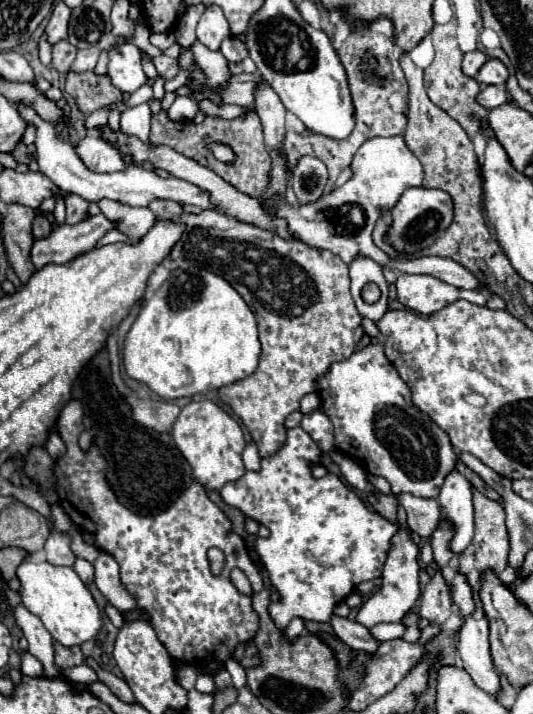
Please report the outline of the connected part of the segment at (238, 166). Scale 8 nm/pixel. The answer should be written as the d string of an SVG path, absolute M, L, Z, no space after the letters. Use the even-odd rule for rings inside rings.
M161 111L157 117L151 119L151 143L153 145L167 145L167 147L173 147L175 151L183 153L185 157L191 157L195 161L199 159L207 159L209 163L209 169L213 169L223 181L227 181L229 185L233 185L235 189L239 189L241 193L249 195L249 197L255 197L255 199L261 199L263 193L267 191L267 185L269 185L269 171L271 171L271 157L269 157L269 151L263 143L263 127L261 127L261 121L257 119L257 113L251 111L243 117L237 117L237 119L223 119L223 117L213 117L213 115L207 115L203 123L175 123L167 117L165 111ZM211 143L223 143L223 145L229 145L235 153L235 161L231 163L221 163L215 159L215 155L211 153L209 145Z

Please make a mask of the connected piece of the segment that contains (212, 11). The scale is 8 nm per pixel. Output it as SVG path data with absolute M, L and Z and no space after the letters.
M207 7L197 25L197 41L201 41L211 51L219 51L225 37L229 37L229 23L225 23L221 7Z

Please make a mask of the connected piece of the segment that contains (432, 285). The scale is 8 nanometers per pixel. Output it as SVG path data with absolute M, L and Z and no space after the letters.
M399 275L397 279L397 293L399 301L417 313L431 315L435 311L441 311L453 301L467 299L469 303L475 303L479 307L487 305L487 295L479 291L465 291L459 287L449 287L447 283L441 283L439 279L433 279L431 275Z

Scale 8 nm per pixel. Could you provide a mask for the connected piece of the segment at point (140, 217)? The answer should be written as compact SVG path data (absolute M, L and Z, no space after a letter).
M101 199L99 203L101 213L109 215L109 219L121 219L119 231L125 231L129 239L135 243L155 225L157 215L151 213L147 207L121 207L121 203L109 203L109 199Z

